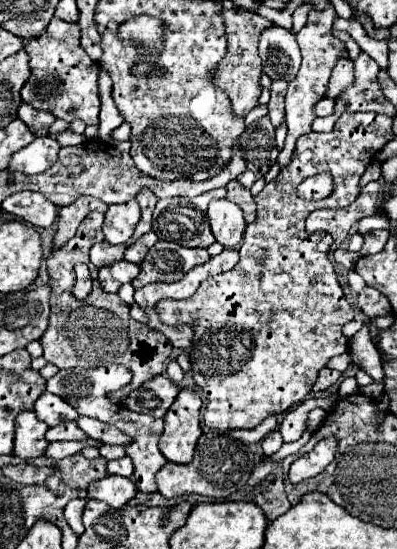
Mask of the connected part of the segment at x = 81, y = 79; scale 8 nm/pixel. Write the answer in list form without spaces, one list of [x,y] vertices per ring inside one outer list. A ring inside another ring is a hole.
[[[54,17],[42,37],[36,37],[24,45],[30,53],[32,75],[22,87],[22,101],[34,105],[34,109],[50,111],[54,117],[72,121],[82,119],[86,125],[98,125],[100,91],[98,73],[100,67],[80,47],[80,27]]]

